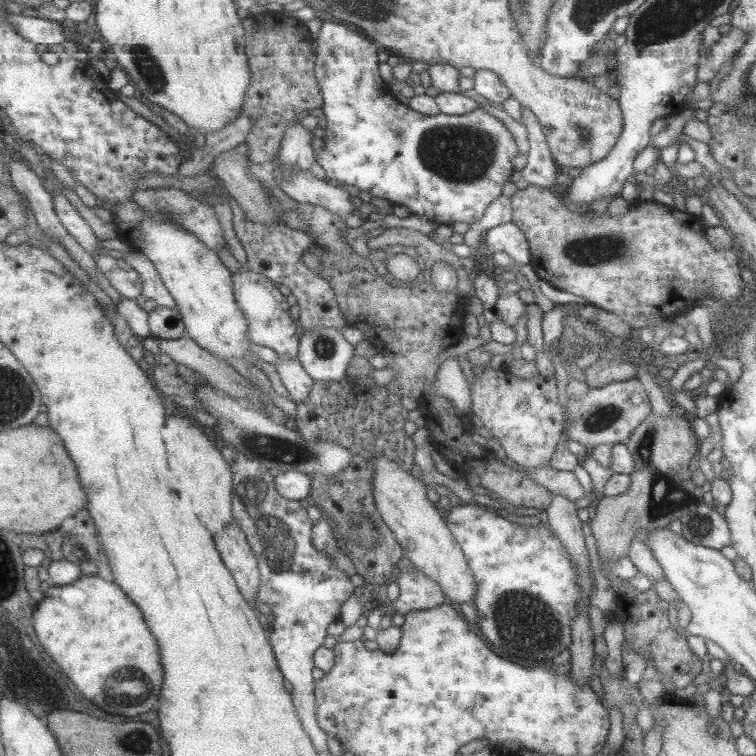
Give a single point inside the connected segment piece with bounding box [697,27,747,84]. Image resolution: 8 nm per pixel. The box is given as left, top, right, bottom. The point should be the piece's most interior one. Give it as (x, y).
(711, 60)

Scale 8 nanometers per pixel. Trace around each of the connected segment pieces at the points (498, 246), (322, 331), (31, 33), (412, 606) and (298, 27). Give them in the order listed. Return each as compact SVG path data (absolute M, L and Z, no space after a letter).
M512 221L490 228L486 234L485 244L493 254L503 250L512 258L512 262L520 265L531 264L529 241L526 240L524 231Z
M332 326L305 330L300 360L317 381L335 382L348 376L355 359L356 345L344 338L343 331Z
M9 15L9 20L19 29L25 38L37 44L63 44L66 42L64 22L48 20L42 16Z
M418 568L414 569L414 572L398 573L401 595L394 601L395 610L405 616L412 611L428 610L448 602L448 595L440 584L426 577Z
M286 12L254 16L245 20L247 54L250 58L253 84L247 93L245 112L256 119L246 144L253 163L273 166L283 150L288 127L301 122L310 110L325 106L323 86L317 76L318 53L312 48L308 26Z

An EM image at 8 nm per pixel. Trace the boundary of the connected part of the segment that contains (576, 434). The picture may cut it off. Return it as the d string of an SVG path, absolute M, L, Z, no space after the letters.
M639 379L616 381L601 388L590 388L580 399L569 397L565 412L568 418L566 432L570 439L589 449L598 444L626 443L632 431L651 413L650 400Z

